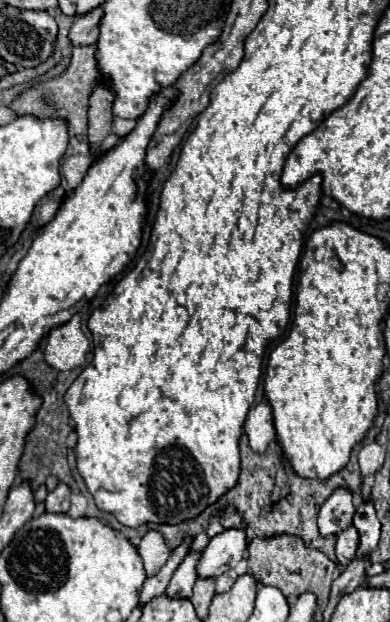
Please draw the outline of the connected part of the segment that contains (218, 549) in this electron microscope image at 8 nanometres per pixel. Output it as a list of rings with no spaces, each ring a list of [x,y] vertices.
[[[246,527],[224,529],[206,545],[202,559],[198,563],[200,577],[218,577],[220,573],[232,569],[248,549]]]

